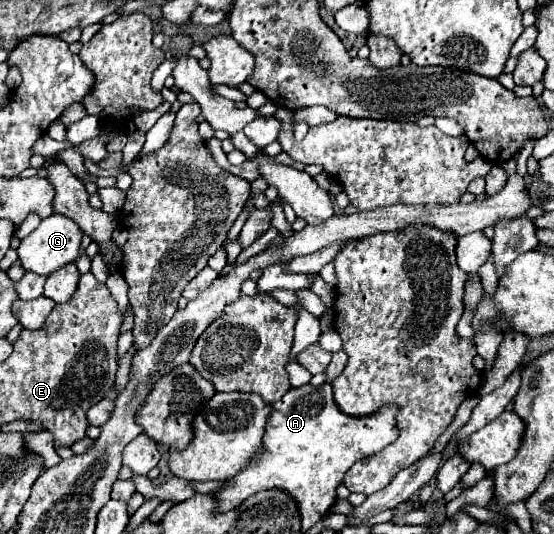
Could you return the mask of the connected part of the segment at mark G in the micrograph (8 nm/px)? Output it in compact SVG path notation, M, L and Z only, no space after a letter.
M55 213L55 215L47 217L47 219L43 219L39 223L39 227L31 235L27 235L21 241L21 245L17 247L21 267L25 271L31 271L31 273L37 273L37 275L51 275L53 271L61 269L67 263L73 263L79 257L81 237L83 237L83 231L77 227L75 221L67 219L65 215Z

